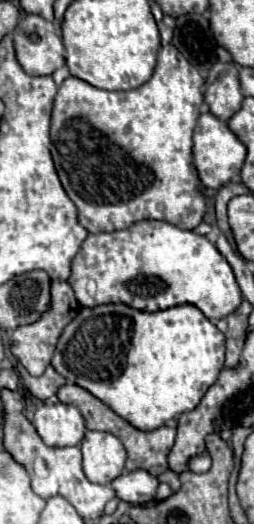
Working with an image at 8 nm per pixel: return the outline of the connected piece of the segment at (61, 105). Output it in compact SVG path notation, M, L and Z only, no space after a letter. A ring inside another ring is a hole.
M164 45L148 83L130 91L104 91L90 83L68 77L54 99L52 109L52 159L60 183L78 209L78 221L88 233L112 233L132 223L156 219L180 229L196 229L206 215L206 189L192 167L192 133L204 101L204 79L198 69L174 49Z

